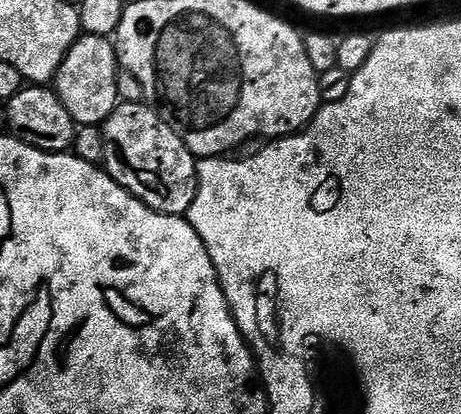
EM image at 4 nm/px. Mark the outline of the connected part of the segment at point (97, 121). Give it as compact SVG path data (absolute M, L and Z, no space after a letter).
M84 34L77 38L66 60L62 60L54 79L56 94L66 106L66 112L76 121L77 127L103 127L106 119L120 105L121 100L118 96L120 71L120 62L116 58L116 48L111 37Z

